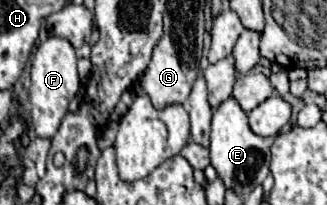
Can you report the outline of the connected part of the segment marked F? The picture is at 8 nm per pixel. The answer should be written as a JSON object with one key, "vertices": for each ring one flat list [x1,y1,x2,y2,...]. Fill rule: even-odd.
{"vertices":[[49,36,45,42,39,44,33,58,33,66,31,66,31,86,29,86,29,96,31,96,31,106,33,106,31,124,37,136,53,138,77,90,79,90,79,74,77,74,75,48,69,44,67,38]]}

